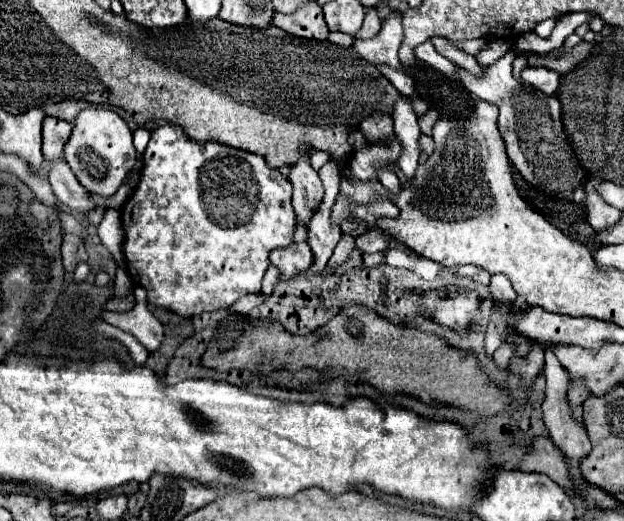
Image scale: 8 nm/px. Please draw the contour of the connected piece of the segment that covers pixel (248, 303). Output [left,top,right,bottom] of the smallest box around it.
[229,293,267,314]

